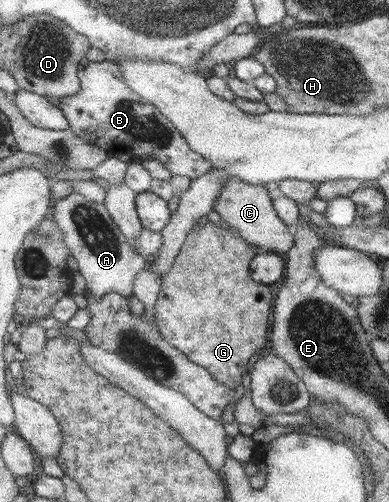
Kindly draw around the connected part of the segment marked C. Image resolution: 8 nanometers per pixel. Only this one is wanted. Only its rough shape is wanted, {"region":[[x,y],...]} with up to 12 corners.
{"region":[[231,176],[216,211],[260,253],[296,238],[265,185]]}

